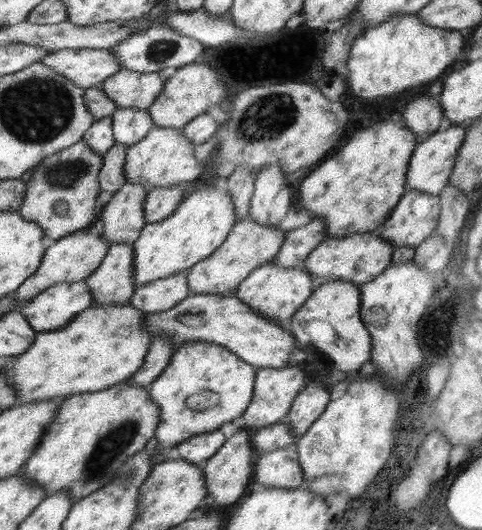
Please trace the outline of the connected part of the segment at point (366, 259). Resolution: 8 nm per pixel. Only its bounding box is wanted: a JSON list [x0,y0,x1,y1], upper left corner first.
[301,231,394,286]

